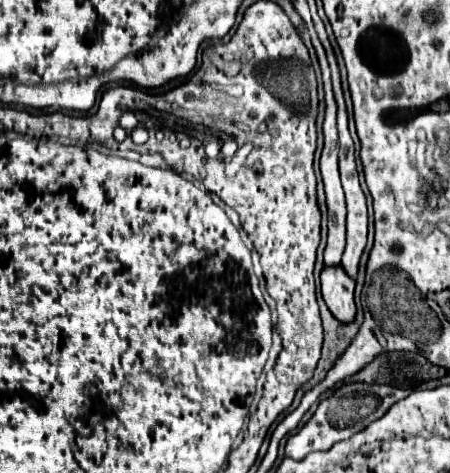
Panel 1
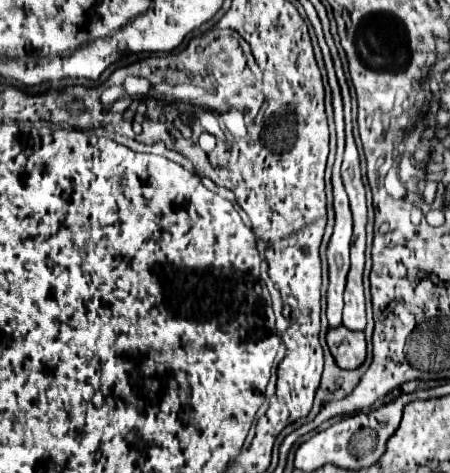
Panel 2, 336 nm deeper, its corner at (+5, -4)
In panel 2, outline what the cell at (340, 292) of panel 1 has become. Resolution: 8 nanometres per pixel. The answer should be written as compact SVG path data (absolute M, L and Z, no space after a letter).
M339 325L339 329L327 331L327 345L341 369L355 369L365 361L365 335L363 333L357 333Z

